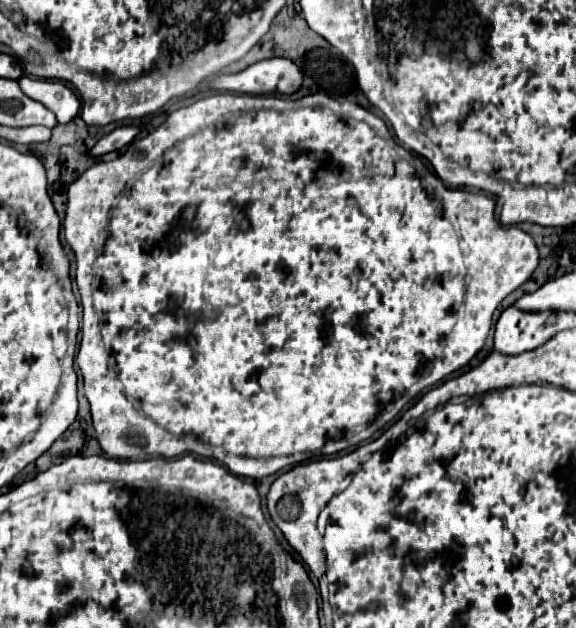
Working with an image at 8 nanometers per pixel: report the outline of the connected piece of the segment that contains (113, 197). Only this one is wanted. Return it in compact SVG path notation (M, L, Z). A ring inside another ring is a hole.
M261 39L239 61L227 61L223 63L223 67L221 61L211 61L209 65L205 65L205 69L221 71L205 77L195 89L185 93L184 98L192 101L189 106L173 111L167 121L147 137L135 139L127 147L125 155L119 155L113 161L95 163L69 185L63 227L65 241L75 253L75 281L83 305L77 367L83 375L85 395L91 405L97 441L101 449L113 459L141 459L157 455L177 457L181 453L197 453L201 457L217 459L239 477L263 479L277 473L279 469L293 467L319 455L333 455L351 445L367 441L385 425L395 421L405 405L411 403L421 391L437 385L457 369L465 367L481 351L497 305L511 291L523 285L537 268L539 253L533 237L517 226L501 225L493 215L493 197L475 195L461 189L449 189L445 185L439 185L437 177L425 177L425 169L421 169L421 159L413 157L397 144L385 121L352 100L331 96L325 92L309 94L295 101L272 95L249 95L249 101L245 101L245 105L253 105L253 109L241 109L237 113L225 115L223 119L219 119L223 121L223 125L219 123L219 127L215 123L197 129L197 125L213 121L213 113L217 113L217 109L225 109L229 101L237 101L235 93L204 93L201 87L208 86L219 75L240 72L258 62L249 59L249 55L259 43ZM349 269L365 269L365 273L349 273Z

